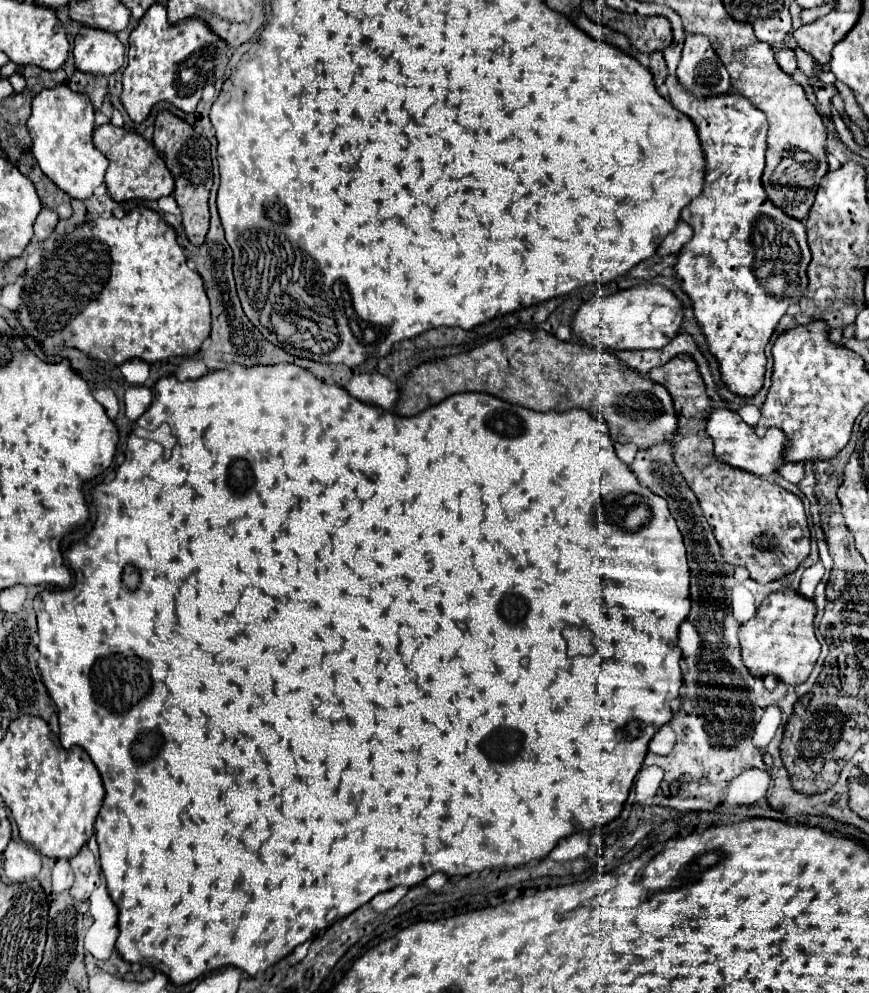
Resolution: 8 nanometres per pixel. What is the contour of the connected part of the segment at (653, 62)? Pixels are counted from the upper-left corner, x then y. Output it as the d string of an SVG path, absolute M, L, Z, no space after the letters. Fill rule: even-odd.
M654 52L650 54L650 62L648 62L648 70L652 72L654 76L654 84L660 88L668 76L668 70L666 70L666 62L664 62L664 56L662 52Z

